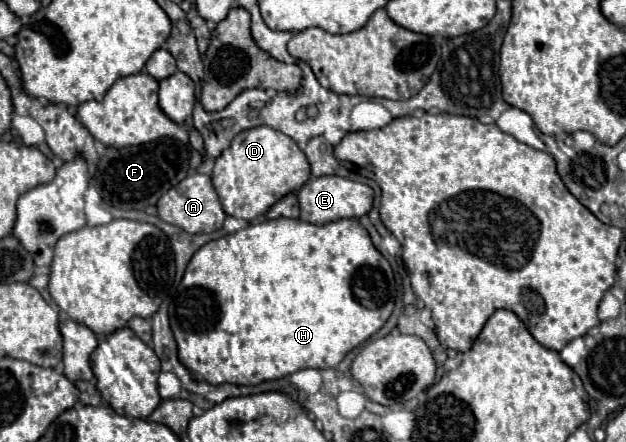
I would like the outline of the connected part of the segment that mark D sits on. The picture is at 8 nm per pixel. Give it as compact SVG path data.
M257 126L233 138L231 146L215 160L211 178L225 214L251 222L263 216L283 196L297 192L311 178L311 170L307 156L289 136L269 126Z

